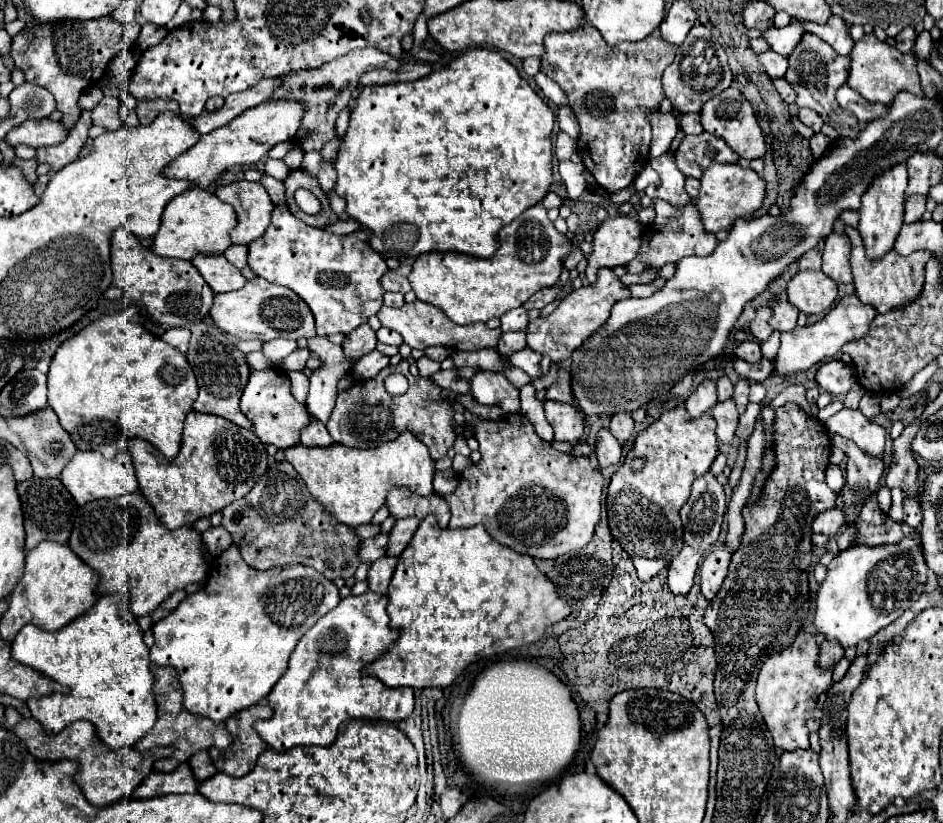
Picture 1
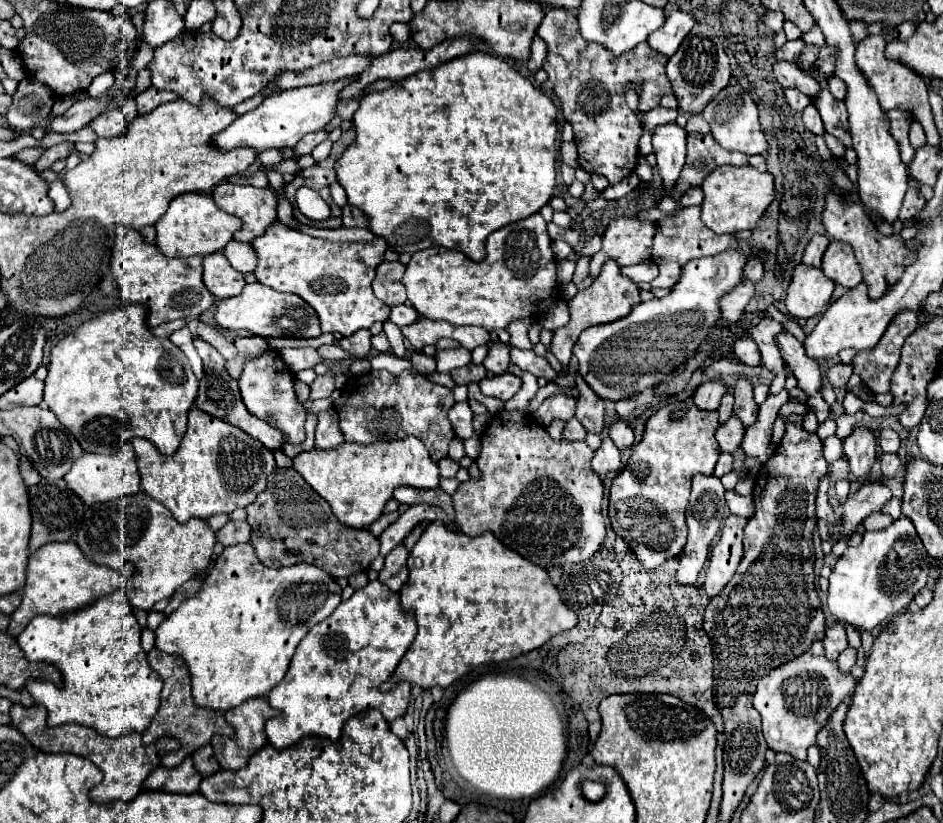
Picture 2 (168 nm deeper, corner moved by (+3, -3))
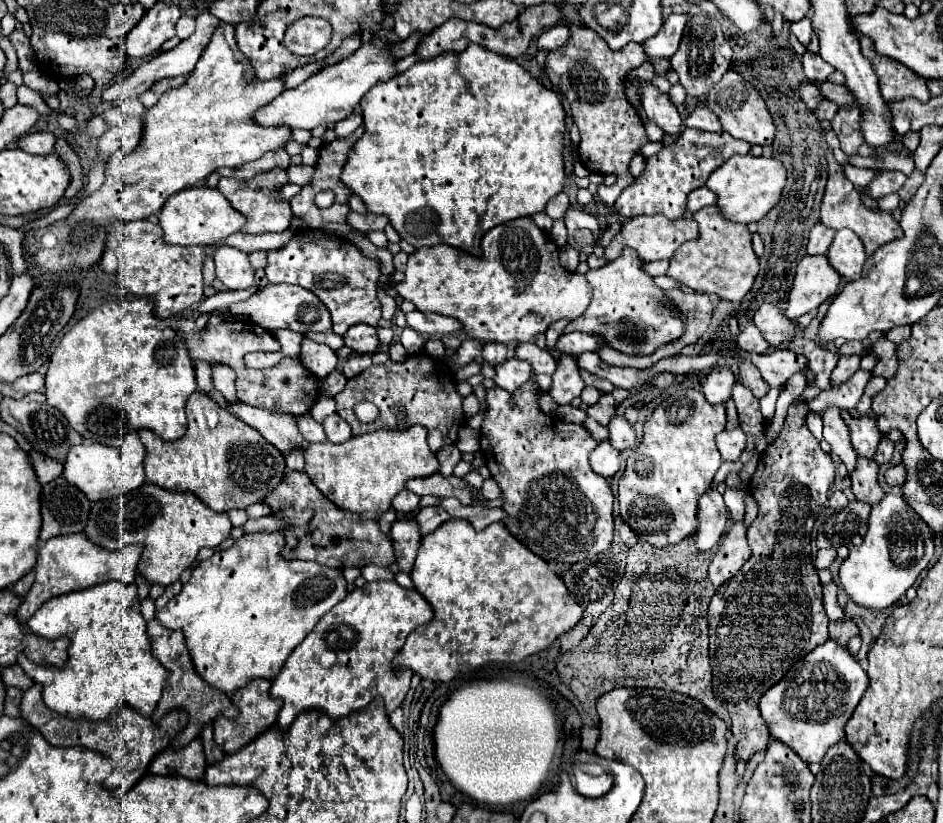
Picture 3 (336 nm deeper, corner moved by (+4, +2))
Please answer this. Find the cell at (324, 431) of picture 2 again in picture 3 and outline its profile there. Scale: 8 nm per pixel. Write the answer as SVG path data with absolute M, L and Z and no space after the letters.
M337 414L327 416L325 422L323 422L323 428L325 428L325 432L327 432L327 440L331 440L331 442L335 442L335 444L347 442L347 440L351 438L351 428L349 428L349 424L347 424L343 418L339 418Z

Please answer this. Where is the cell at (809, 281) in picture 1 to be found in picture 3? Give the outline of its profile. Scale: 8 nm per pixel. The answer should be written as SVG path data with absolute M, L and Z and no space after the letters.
M805 256L797 266L785 316L795 320L821 306L827 298L835 296L839 282L841 276L835 268L831 268L827 256Z

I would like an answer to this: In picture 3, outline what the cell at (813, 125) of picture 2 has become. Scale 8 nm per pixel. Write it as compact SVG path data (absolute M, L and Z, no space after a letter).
M823 100L823 104L821 104L819 108L815 108L813 112L817 114L819 120L833 120L833 116L837 114L837 110L839 110L839 106L837 106L835 102L831 102L831 100Z

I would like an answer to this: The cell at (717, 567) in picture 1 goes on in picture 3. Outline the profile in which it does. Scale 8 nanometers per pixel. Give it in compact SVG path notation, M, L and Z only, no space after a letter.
M735 522L721 540L721 546L717 548L709 564L709 580L713 582L713 586L721 586L731 580L739 572L739 568L749 560L749 556L751 548L745 538L745 524Z

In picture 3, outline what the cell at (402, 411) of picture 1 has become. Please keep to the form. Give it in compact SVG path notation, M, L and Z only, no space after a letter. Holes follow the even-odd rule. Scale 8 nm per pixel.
M413 354L403 362L391 362L387 360L381 366L371 366L359 374L361 386L369 388L359 388L359 378L351 378L345 384L345 390L335 396L337 402L337 414L351 426L353 436L379 430L379 428L393 428L393 430L405 430L413 424L421 424L429 430L427 442L433 452L437 452L441 446L451 444L457 440L457 428L465 424L465 414L463 414L463 396L457 392L457 384L449 372L449 368L441 366L439 362L431 360L425 354ZM359 400L369 400L379 408L379 418L371 424L361 424L357 422L353 414L353 406Z

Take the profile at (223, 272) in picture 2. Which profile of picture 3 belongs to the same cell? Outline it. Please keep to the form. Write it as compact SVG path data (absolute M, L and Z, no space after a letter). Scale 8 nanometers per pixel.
M219 246L215 250L217 278L229 290L241 290L255 284L255 270L247 262L247 254L233 246Z

